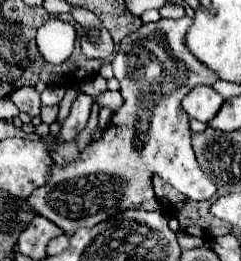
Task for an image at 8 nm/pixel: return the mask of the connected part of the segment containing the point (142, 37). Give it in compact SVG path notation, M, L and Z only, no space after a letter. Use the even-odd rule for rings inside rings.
M192 17L160 19L158 23L142 25L122 39L112 67L120 81L124 105L112 115L98 143L84 149L78 161L66 167L54 165L50 181L28 197L34 211L62 227L66 235L72 235L80 227L98 225L120 211L154 199L154 175L160 175L194 201L214 197L216 187L200 169L190 145L190 117L182 109L182 99L196 85L214 85L220 77L188 49L186 33L190 25ZM114 127L118 127L118 133L114 133Z

